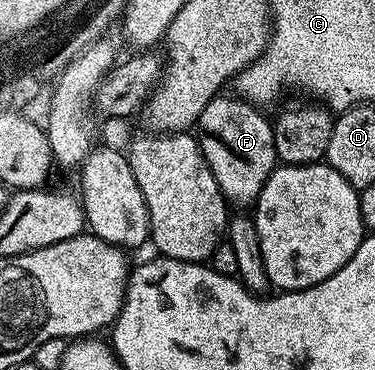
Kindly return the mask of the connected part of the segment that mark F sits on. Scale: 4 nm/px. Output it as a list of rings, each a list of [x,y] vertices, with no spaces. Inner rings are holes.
[[[218,94],[214,100],[207,102],[195,128],[199,133],[201,152],[211,174],[215,174],[215,182],[226,201],[252,205],[279,164],[275,154],[273,126],[270,117],[265,117],[260,107],[236,95],[225,95]]]

